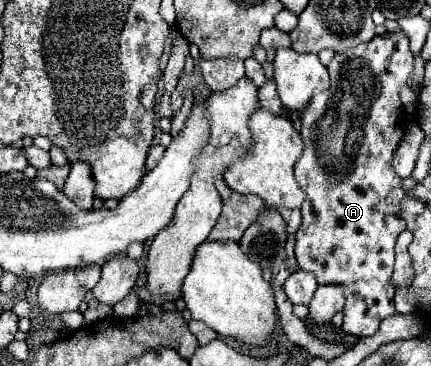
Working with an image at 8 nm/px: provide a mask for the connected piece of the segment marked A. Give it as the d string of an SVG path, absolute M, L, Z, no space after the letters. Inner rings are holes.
M397 28L394 31L387 32L384 35L376 35L371 42L367 44L359 44L351 50L345 50L341 54L335 54L335 58L329 62L327 70L329 70L329 76L331 76L331 84L327 90L323 92L315 92L309 106L305 108L303 116L301 116L301 136L303 136L303 154L301 158L297 160L295 164L295 178L297 182L301 184L301 188L305 190L307 198L305 202L301 204L301 216L303 216L303 222L295 234L295 256L297 256L297 264L301 270L307 270L307 272L313 272L315 278L317 278L317 284L343 284L347 286L347 302L345 302L345 320L343 320L343 330L347 334L353 334L353 336L373 336L381 324L383 318L395 314L395 306L393 306L393 294L395 294L395 288L391 284L391 274L393 274L393 258L395 258L395 240L397 236L405 230L405 220L399 216L399 210L401 210L401 198L405 194L405 190L401 188L401 178L393 172L391 168L391 158L393 158L393 152L395 148L399 146L401 138L403 138L403 106L401 106L401 100L399 100L400 90L403 86L410 86L408 81L414 71L414 55L409 47L409 38L401 28Z

